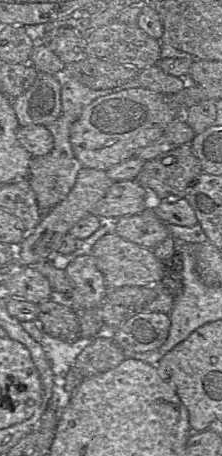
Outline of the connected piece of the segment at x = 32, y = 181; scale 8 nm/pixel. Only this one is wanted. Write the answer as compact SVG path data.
M61 114L58 119L47 125L54 138L54 147L47 155L33 157L30 163L28 181L35 194L42 216L43 213L49 212L68 196L80 169L83 167L74 155L70 141L70 129L73 122L74 117Z

